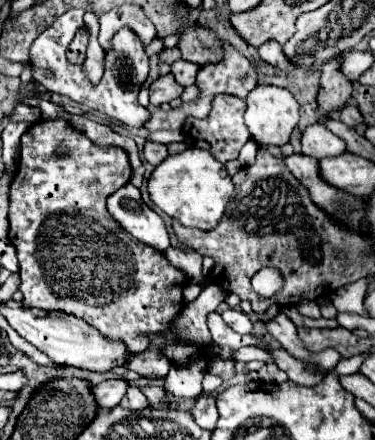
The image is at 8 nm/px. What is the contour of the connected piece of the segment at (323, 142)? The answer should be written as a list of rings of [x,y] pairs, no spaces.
[[[323,123],[307,125],[301,133],[301,151],[309,157],[333,157],[347,151],[343,139],[333,135]]]

